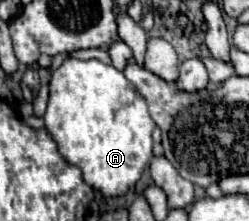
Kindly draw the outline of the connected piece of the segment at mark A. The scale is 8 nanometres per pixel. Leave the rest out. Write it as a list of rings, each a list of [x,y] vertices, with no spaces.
[[[68,57],[58,69],[54,69],[44,123],[48,133],[56,139],[60,155],[68,163],[80,167],[84,181],[92,189],[102,191],[106,197],[124,195],[130,189],[130,185],[134,185],[142,177],[142,171],[152,159],[154,121],[148,113],[146,99],[140,97],[138,89],[124,77],[122,71],[98,59],[82,61],[82,59]]]

